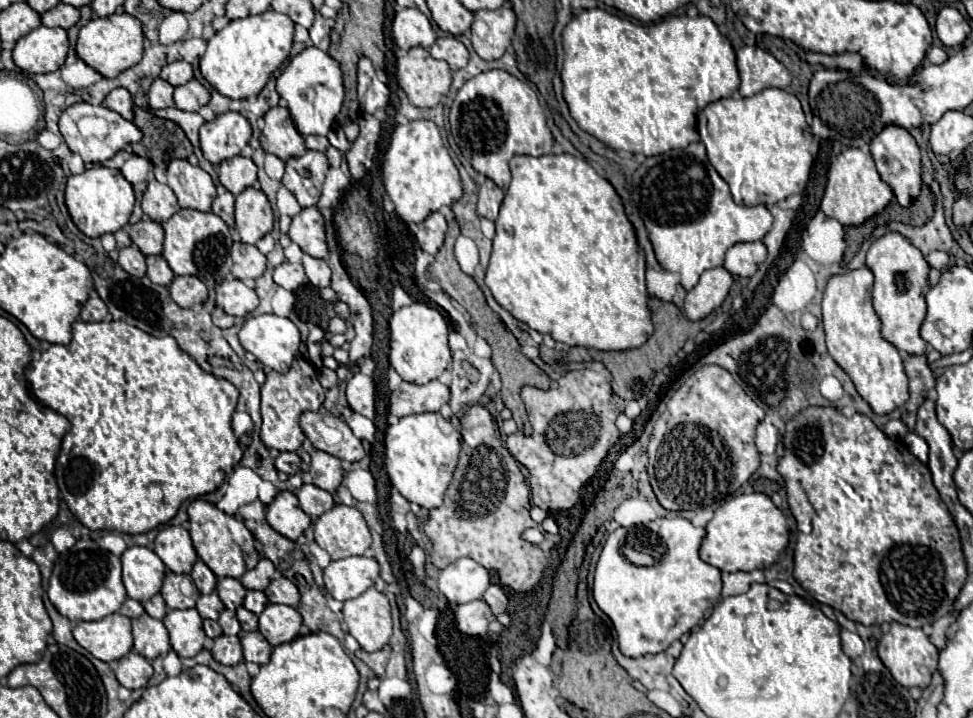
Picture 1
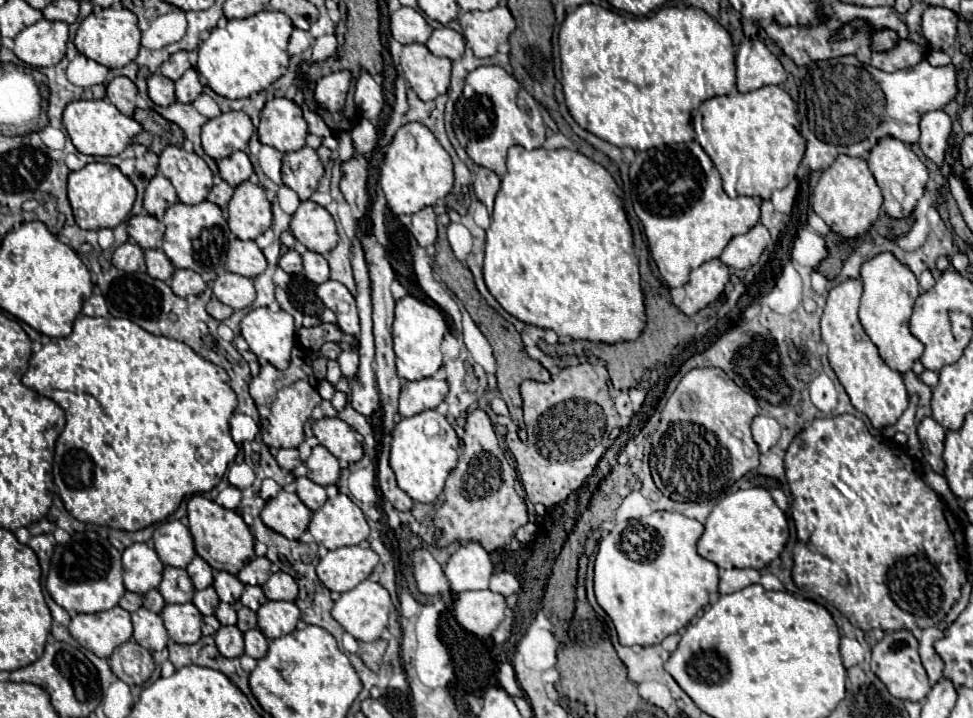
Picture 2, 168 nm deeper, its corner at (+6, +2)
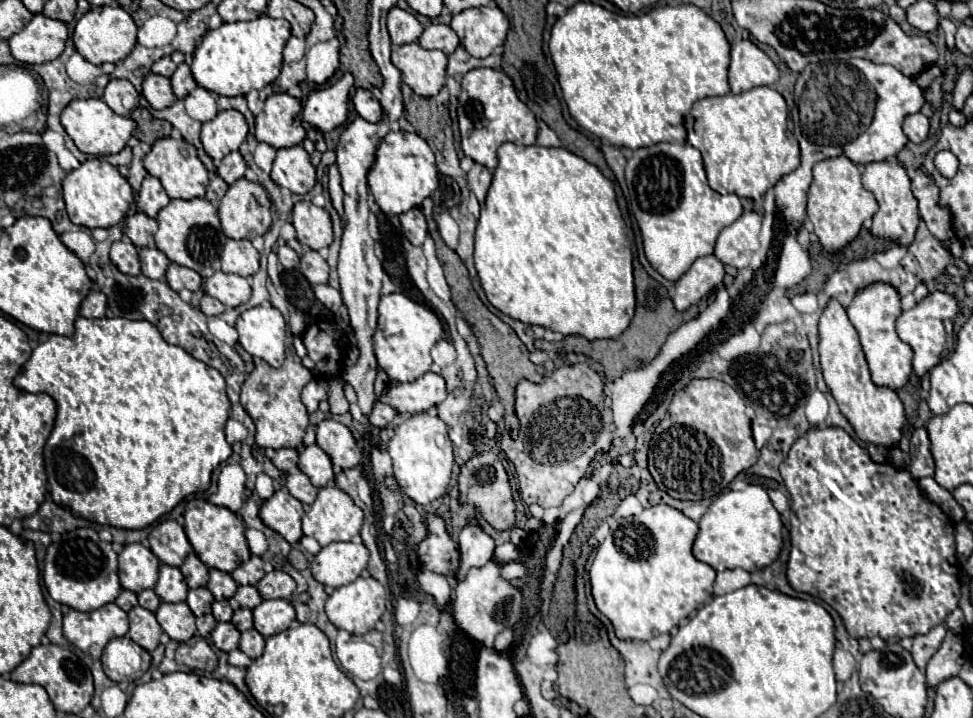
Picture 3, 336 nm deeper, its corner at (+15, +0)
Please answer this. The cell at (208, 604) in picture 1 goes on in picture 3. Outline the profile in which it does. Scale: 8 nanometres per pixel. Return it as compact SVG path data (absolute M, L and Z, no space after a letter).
M206 587L190 589L190 591L188 591L188 599L186 599L188 607L192 609L192 613L194 613L196 617L202 617L202 615L210 613L212 601L214 601L214 597L212 597L212 593L210 593Z

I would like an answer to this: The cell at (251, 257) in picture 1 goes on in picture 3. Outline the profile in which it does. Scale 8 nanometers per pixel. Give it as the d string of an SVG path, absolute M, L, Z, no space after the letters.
M228 239L220 253L220 261L224 273L236 273L242 277L250 277L260 269L260 255L248 239Z

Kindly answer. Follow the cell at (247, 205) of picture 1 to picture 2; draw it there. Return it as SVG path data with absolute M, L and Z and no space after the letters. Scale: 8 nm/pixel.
M251 181L241 183L227 206L229 229L239 239L255 239L271 227L273 213L265 189Z

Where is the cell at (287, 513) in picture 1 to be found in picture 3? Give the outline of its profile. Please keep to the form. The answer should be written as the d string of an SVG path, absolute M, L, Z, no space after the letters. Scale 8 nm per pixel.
M286 489L276 491L260 507L262 523L280 533L290 545L298 543L298 539L302 537L302 527L300 527L302 515L304 515L304 505L298 499L294 499Z

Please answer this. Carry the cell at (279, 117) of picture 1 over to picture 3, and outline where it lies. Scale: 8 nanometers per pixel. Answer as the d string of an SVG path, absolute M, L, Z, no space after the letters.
M274 93L256 115L256 139L274 149L300 145L306 137L302 127L302 105L286 93Z

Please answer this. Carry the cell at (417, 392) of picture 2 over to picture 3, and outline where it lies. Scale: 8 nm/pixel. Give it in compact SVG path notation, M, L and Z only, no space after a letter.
M424 373L412 383L392 383L382 393L380 401L392 405L398 413L422 413L446 399L446 383L436 373Z

